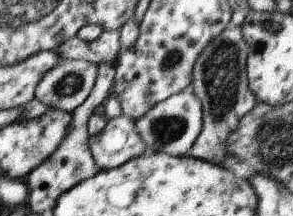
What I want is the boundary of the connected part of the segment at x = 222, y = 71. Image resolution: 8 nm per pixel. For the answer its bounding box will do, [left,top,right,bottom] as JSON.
[187,25,256,165]

